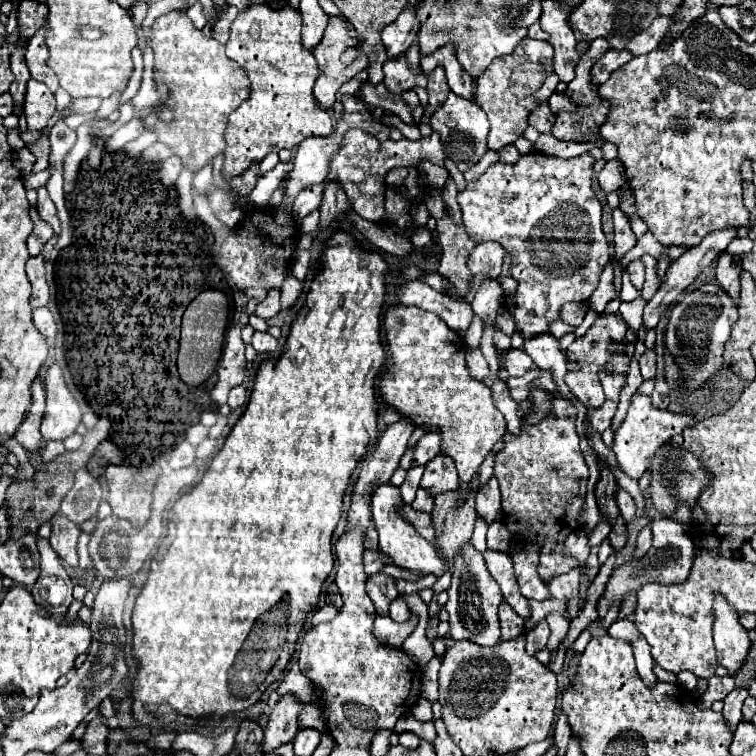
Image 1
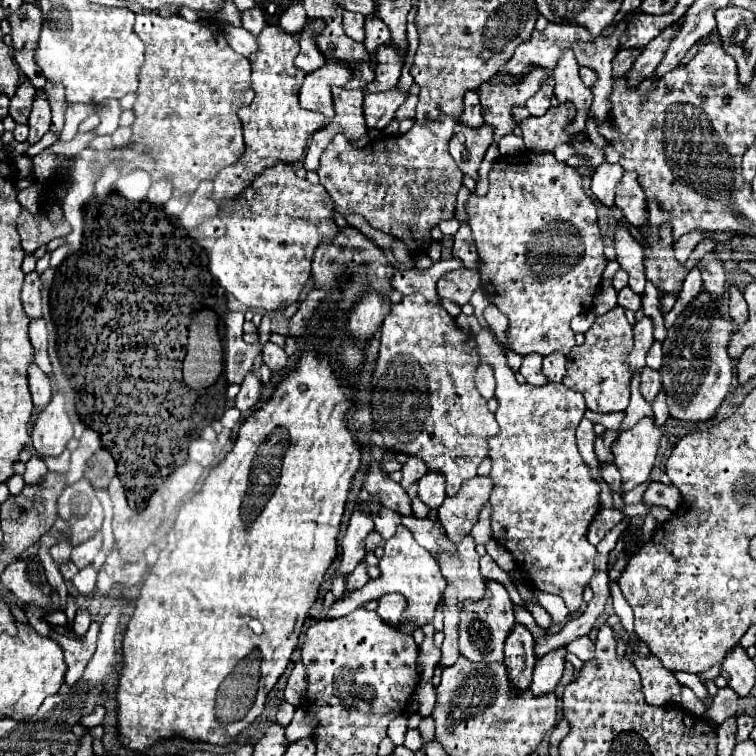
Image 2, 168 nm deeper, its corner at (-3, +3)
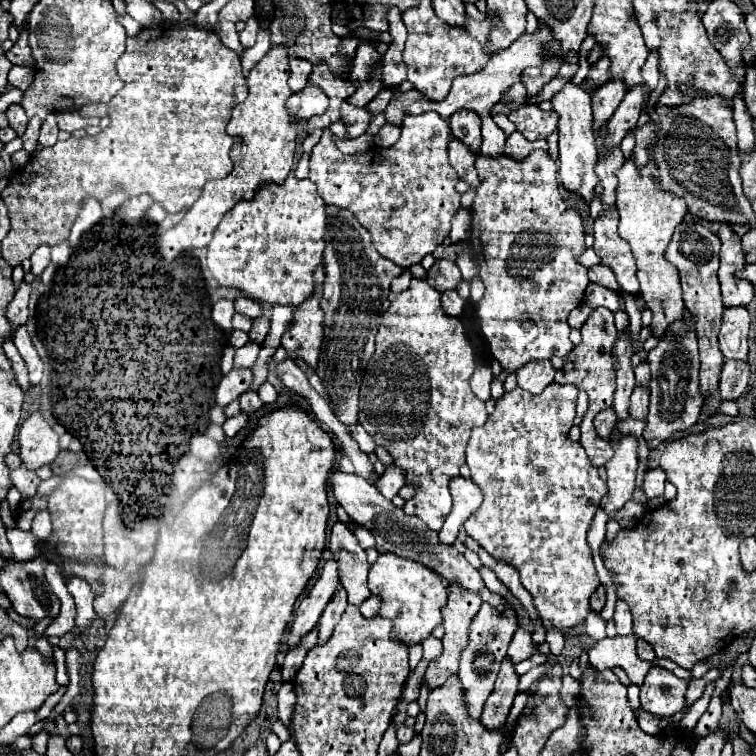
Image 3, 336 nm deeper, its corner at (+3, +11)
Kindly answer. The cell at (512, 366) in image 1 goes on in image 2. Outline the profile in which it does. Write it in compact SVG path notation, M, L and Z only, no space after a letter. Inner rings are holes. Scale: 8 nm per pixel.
M539 354L525 356L523 364L519 368L519 372L525 376L525 380L529 384L533 384L533 386L541 386L541 384L547 382L545 376L543 376L543 372L541 372L541 360L543 360L543 356L539 356Z

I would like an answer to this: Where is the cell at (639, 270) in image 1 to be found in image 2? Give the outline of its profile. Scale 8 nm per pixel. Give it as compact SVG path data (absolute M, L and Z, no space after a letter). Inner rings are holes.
M613 206L613 218L619 224L619 230L615 232L615 252L617 252L617 262L621 264L623 270L629 274L629 286L633 292L643 294L645 288L645 276L643 276L643 248L641 244L629 234L629 230L623 226L623 212Z

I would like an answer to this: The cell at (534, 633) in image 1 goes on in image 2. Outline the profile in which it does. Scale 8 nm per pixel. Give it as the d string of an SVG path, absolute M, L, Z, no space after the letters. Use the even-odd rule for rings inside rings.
M485 554L485 556L481 558L481 574L483 574L485 580L497 580L497 582L501 582L501 584L507 588L507 592L509 592L513 604L517 604L517 606L525 606L525 602L523 602L523 598L521 598L521 594L519 594L515 582L511 580L509 572L501 570L489 554Z

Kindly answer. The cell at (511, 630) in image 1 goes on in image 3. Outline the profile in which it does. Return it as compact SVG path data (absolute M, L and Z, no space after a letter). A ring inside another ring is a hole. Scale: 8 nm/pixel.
M505 658L501 662L495 690L487 698L483 716L481 716L481 724L485 724L485 728L489 728L491 732L495 732L497 728L503 728L507 714L511 710L513 698L517 694L517 684L519 684L519 676L515 674L515 664L509 662L509 658Z

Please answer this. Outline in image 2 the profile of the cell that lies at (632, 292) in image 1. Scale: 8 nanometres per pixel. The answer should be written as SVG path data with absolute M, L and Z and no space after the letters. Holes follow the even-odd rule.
M623 288L619 292L619 306L623 306L625 310L637 310L641 306L641 296L635 294L631 288Z

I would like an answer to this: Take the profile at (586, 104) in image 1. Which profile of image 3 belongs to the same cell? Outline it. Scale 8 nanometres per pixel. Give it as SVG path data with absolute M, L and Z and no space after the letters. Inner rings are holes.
M525 104L517 112L509 114L509 120L516 126L517 132L521 132L527 140L546 139L557 128L557 112L549 110L543 112L539 106Z

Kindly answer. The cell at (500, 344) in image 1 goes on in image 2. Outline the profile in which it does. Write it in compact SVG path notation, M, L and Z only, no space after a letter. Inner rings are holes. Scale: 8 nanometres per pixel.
M489 304L487 308L485 308L485 312L483 312L483 316L485 316L485 320L487 320L487 324L491 326L491 330L495 332L495 336L497 336L497 340L503 344L503 346L507 346L507 340L505 340L505 332L507 332L507 328L509 328L509 324L507 324L507 318L493 306L493 304Z

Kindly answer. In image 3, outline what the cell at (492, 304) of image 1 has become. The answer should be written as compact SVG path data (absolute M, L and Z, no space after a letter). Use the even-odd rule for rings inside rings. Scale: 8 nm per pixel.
M555 382L543 394L529 394L521 388L505 392L485 426L473 428L467 444L467 466L471 468L471 480L483 492L483 504L469 516L463 528L495 560L507 562L519 572L521 584L533 596L533 606L545 630L567 630L581 624L589 614L589 598L599 586L587 532L601 498L607 494L607 484L599 478L581 444L569 438L577 392L571 384L561 386Z

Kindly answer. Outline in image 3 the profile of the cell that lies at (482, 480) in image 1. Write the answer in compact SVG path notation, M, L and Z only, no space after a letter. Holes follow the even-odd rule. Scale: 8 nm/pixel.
M461 476L453 478L449 482L449 492L451 492L451 498L453 498L453 508L447 514L443 528L439 532L439 538L445 544L455 542L459 528L471 516L471 512L481 506L481 500L483 500L481 490L477 488L477 484L471 478L461 478Z

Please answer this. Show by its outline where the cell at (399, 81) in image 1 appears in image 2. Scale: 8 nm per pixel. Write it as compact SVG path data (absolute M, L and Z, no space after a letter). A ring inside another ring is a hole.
M399 86L387 90L387 92L369 92L365 94L363 112L365 122L369 128L385 128L391 118L395 116L395 110L405 102L409 92L403 92Z

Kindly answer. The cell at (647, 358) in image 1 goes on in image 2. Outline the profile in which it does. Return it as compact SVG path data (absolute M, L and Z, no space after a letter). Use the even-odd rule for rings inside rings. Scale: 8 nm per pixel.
M643 368L641 372L641 394L647 402L653 402L653 398L657 396L657 392L661 390L661 376L659 370L653 368Z

